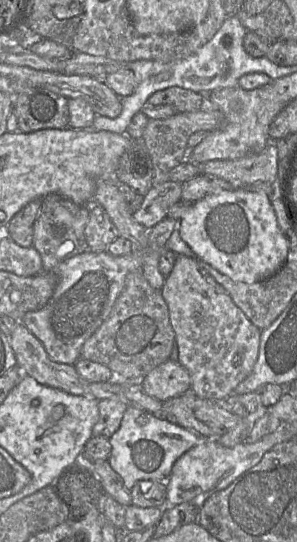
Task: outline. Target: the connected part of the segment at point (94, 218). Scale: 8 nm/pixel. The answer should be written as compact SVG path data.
M99 204L90 206L90 214L85 227L88 249L93 252L105 252L119 233L108 213Z

